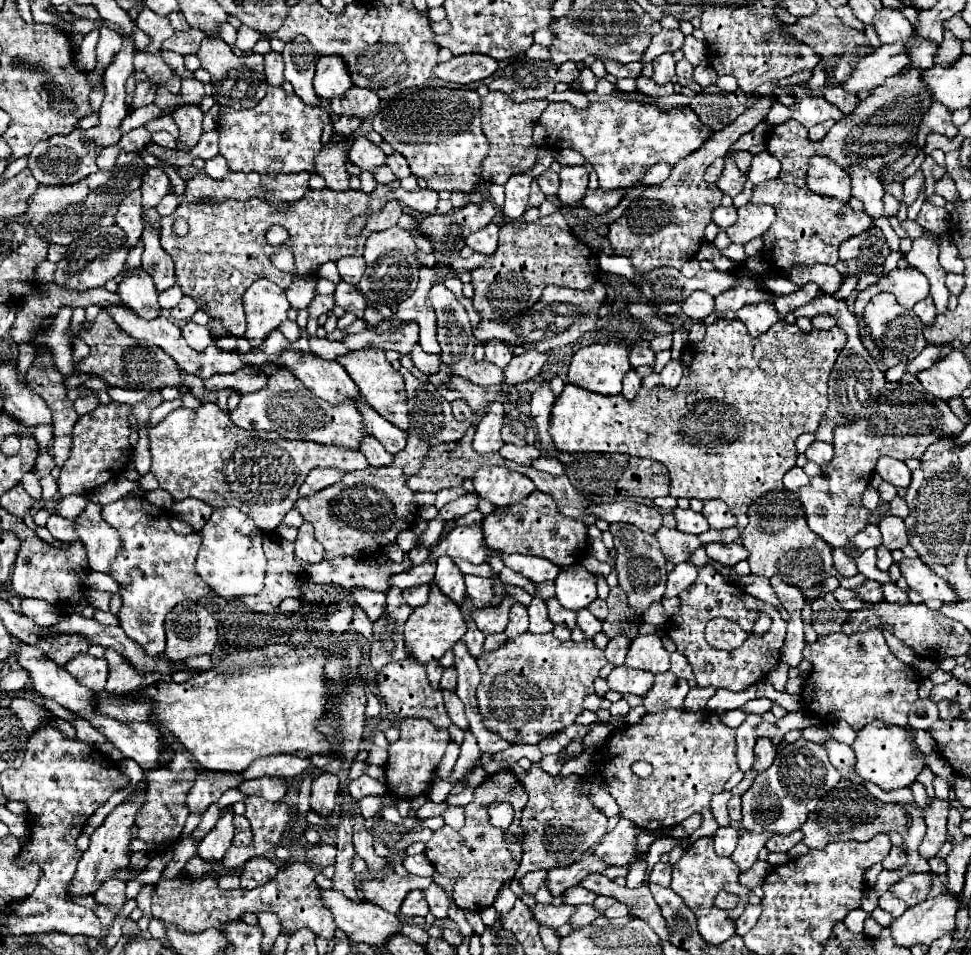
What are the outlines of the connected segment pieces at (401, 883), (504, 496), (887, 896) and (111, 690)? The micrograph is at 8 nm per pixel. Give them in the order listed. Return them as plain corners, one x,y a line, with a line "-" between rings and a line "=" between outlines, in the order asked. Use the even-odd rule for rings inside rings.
389,874
385,878
377,878
377,876
365,876
359,882
359,890
363,890
363,898
371,904
381,906
383,910
397,914
405,896
419,888
425,890
433,884
433,878
423,878
423,876
415,876
415,874
407,874
407,876
399,876
399,874
=
479,468
473,478
475,492
495,506
509,506
535,490
533,480
507,468
=
885,892
881,898
879,898
879,908
881,910
887,910
893,914
893,918
901,916
905,910
907,910
907,904
899,898
895,898
891,892
=
113,648
105,650
105,658
109,662
109,680
105,684
105,692
107,694
115,694
115,696
123,696
123,694
133,694
141,688
153,686
159,680
163,680
163,676
159,672
151,672
151,674
139,674
123,656
119,656

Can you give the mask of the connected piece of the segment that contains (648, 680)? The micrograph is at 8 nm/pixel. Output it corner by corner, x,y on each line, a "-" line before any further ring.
617,666
613,668
613,672
607,676
607,682
609,682
609,688
615,690
615,692
621,692
621,694
639,694
643,696
647,692
649,686
653,686
653,674
649,672
637,672
633,668
627,668
627,666

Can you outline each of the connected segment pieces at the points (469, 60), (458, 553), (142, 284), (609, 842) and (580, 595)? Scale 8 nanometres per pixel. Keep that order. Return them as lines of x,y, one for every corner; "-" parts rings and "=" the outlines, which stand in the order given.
461,54
453,56
449,62
443,62
435,68
437,78
449,80
455,84
469,84
489,78
497,70
497,60
485,54
=
463,526
453,528
439,544
431,548
429,558
437,560
439,556
463,558
473,564
483,564
487,560
487,552
483,548
483,532
479,526
=
141,272
137,276
131,276
119,284
117,290
119,298
125,306
133,308
141,318
155,318
159,316
159,302
157,302
157,290
147,272
=
621,818
619,824
599,840
599,844
595,846
593,852
597,856
601,856
603,860
609,860
611,866
623,866
635,854
635,844
637,844
639,832
641,830
631,820
=
579,564
561,568
559,576
555,578
555,596
569,610
587,608
597,598
595,576

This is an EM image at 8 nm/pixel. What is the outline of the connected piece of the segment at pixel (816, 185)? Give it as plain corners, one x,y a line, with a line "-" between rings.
813,158
809,162
807,186
811,188
811,192
815,192
819,196
827,196
827,198
839,200
843,204
847,204
851,198
849,174
825,158

